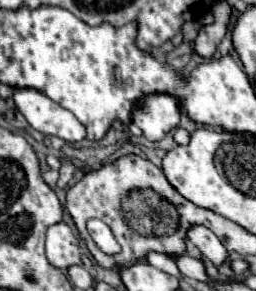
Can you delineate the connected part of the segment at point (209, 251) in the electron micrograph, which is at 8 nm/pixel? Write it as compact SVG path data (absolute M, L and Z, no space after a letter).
M189 226L187 230L187 238L199 248L199 252L209 258L215 266L221 266L227 260L227 250L225 246L219 242L219 238L205 226Z

